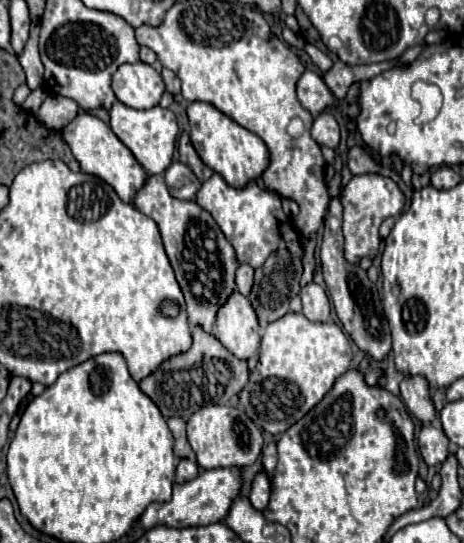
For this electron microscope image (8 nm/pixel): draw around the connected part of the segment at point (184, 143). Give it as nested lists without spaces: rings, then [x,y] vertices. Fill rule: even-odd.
[[[187,131],[181,133],[177,149],[179,149],[179,155],[181,155],[181,157],[179,157],[181,163],[185,163],[185,165],[197,175],[197,179],[207,181],[207,179],[213,175],[213,171],[211,171],[211,169],[199,159],[199,155],[195,153],[195,149],[193,149],[193,145],[191,145],[191,139],[189,139],[189,133],[187,133]]]

